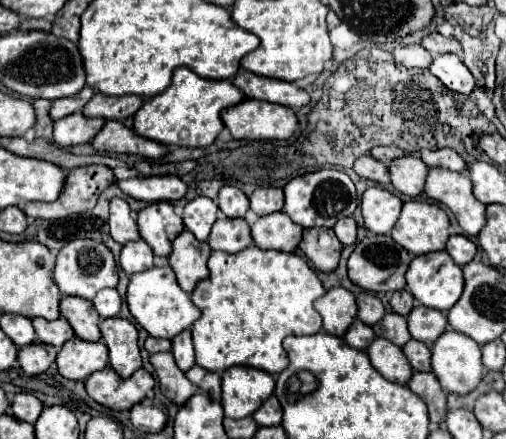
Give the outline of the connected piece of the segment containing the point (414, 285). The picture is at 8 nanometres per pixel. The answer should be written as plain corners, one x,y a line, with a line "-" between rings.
444,250
416,256
408,266
406,282
420,304
440,312
450,310
464,288
462,268

